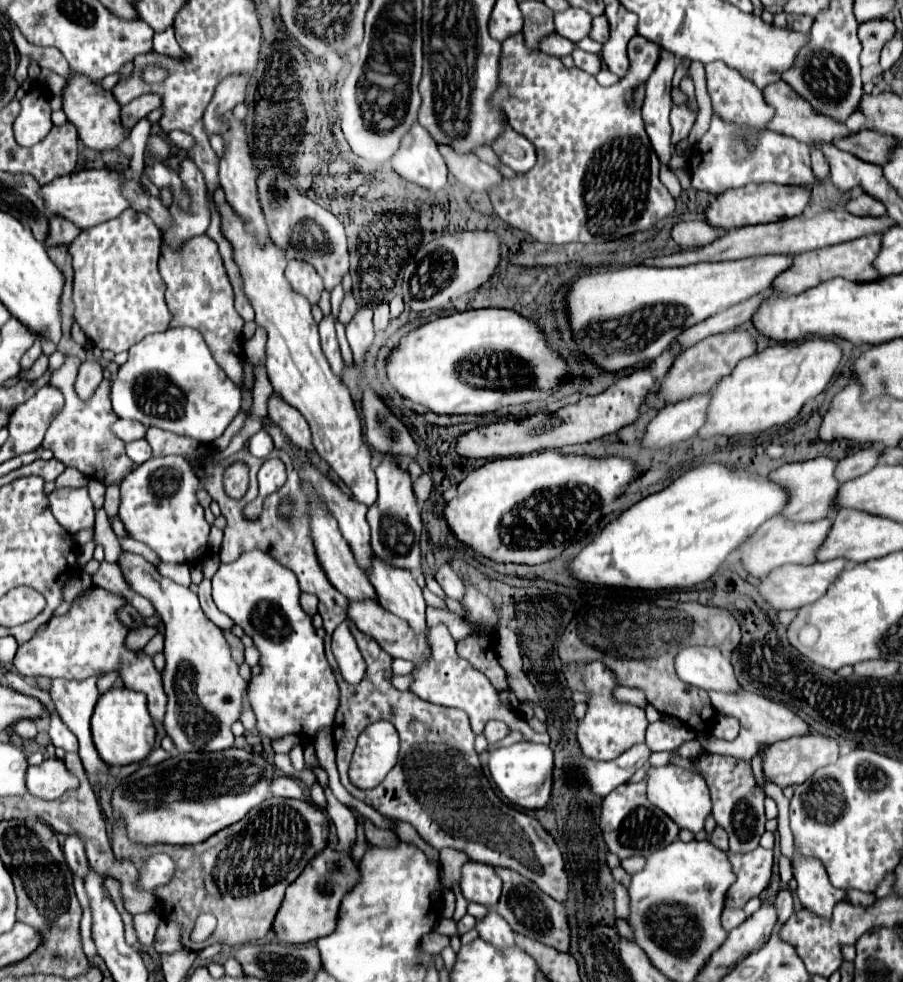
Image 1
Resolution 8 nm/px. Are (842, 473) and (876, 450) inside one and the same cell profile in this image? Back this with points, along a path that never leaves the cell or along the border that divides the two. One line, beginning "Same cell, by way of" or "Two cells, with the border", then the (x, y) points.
Same cell, by way of (858, 460)

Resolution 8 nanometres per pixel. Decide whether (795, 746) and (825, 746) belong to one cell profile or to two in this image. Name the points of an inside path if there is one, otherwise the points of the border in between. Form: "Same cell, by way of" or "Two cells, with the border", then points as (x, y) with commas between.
Same cell, by way of (810, 741)

